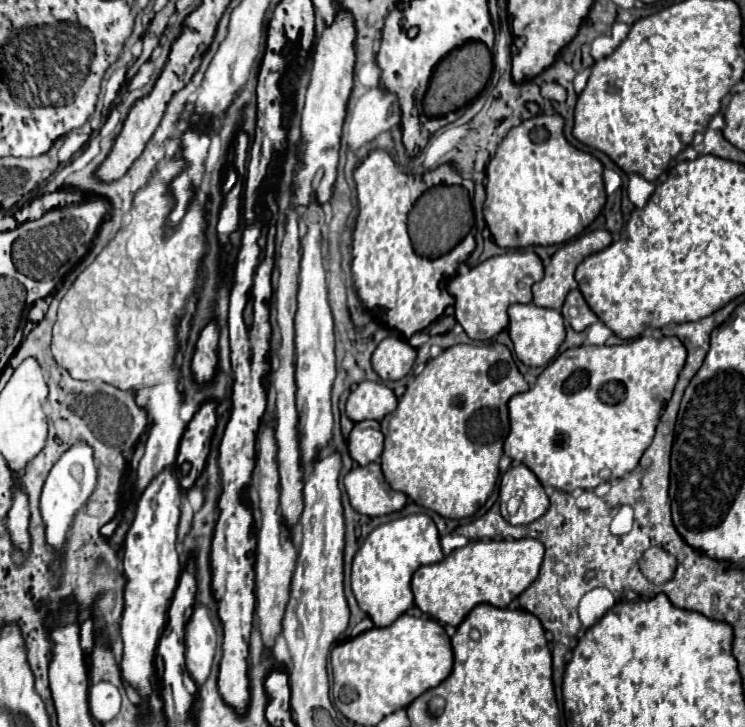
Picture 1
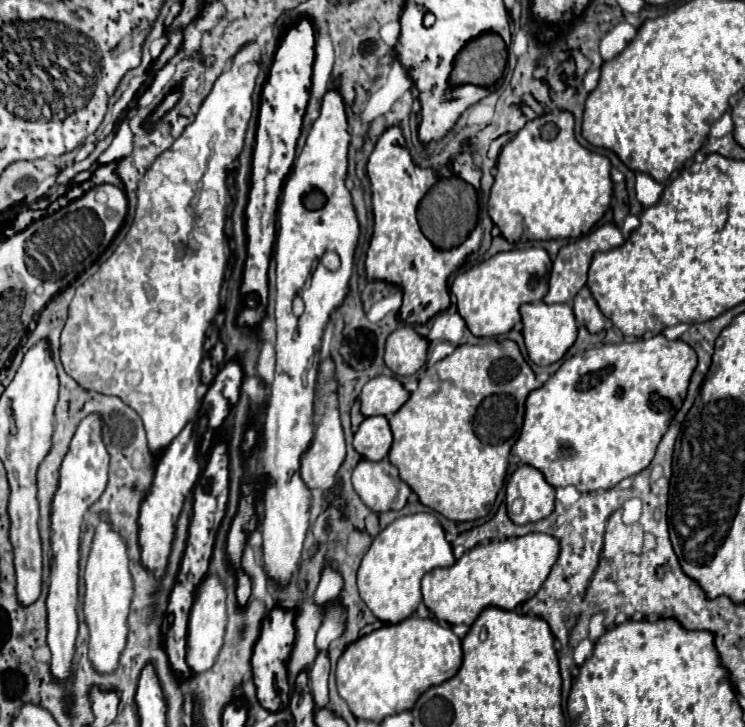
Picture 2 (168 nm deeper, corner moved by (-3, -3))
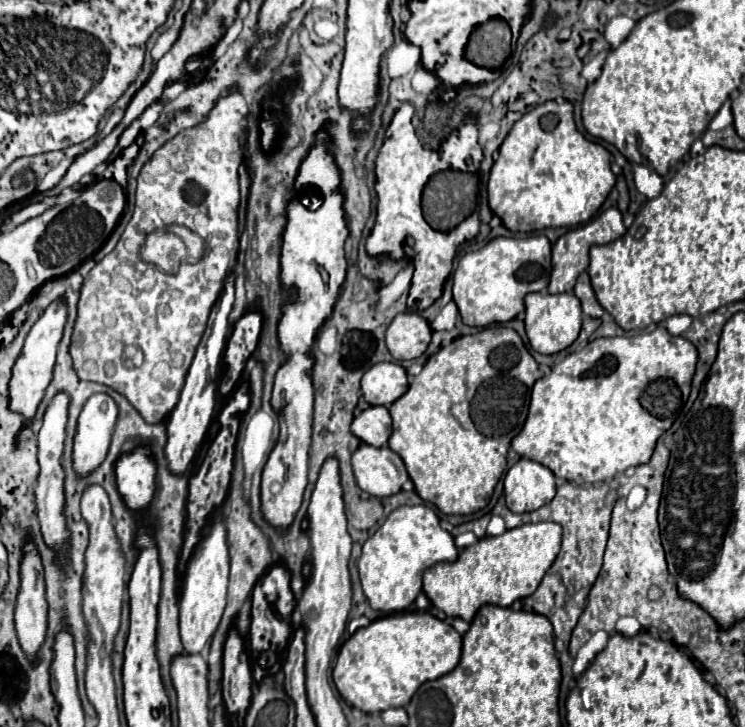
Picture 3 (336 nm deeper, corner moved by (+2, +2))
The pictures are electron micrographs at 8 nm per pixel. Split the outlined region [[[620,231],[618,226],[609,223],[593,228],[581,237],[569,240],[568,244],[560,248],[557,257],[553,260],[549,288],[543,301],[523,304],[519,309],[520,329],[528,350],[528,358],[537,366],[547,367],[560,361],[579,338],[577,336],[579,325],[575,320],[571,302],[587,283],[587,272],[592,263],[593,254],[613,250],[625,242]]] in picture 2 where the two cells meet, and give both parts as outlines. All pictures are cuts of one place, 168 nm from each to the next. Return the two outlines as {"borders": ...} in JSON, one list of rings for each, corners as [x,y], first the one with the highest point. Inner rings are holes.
{"borders":[[[[604,224],[599,228],[593,228],[588,234],[571,239],[568,244],[562,246],[557,257],[553,260],[551,275],[549,275],[549,288],[544,295],[543,302],[546,304],[569,304],[573,302],[578,291],[587,283],[587,272],[592,263],[593,254],[613,250],[625,242],[625,238],[615,224]]],[[[543,301],[523,304],[519,309],[521,315],[520,329],[524,336],[524,344],[528,350],[528,358],[534,364],[547,367],[560,361],[569,348],[579,338],[577,321],[569,304],[546,304]]]]}

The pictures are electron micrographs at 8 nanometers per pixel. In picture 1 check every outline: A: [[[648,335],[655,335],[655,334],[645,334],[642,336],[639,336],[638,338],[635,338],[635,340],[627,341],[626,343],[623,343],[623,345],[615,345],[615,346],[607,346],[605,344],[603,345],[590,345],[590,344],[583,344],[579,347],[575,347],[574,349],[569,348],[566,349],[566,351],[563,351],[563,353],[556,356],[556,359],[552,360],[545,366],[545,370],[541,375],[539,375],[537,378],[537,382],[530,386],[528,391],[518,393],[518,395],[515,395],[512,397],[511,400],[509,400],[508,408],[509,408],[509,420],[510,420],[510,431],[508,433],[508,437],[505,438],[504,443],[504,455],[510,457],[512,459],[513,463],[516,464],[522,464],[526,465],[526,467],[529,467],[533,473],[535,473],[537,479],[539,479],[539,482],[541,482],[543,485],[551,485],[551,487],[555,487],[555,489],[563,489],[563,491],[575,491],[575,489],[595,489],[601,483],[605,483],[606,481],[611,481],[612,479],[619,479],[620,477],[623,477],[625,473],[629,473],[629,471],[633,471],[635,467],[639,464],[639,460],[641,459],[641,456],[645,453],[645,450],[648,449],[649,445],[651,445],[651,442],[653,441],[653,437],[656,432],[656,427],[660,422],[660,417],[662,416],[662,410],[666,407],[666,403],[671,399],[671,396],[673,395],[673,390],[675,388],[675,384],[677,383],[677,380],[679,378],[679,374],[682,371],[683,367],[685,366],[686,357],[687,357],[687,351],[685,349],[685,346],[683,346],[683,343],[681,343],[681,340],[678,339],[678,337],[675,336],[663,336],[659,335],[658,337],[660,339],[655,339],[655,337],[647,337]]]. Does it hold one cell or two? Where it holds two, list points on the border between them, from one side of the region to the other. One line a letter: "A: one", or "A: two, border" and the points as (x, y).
A: one

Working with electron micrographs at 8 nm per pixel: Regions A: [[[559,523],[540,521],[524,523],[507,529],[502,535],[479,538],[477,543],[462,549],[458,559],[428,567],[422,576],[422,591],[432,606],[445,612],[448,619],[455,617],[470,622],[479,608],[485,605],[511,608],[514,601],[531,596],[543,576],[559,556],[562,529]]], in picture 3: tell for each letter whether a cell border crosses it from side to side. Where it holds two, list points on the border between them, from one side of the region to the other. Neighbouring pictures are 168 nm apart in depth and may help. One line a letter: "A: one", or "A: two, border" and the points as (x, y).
A: one

